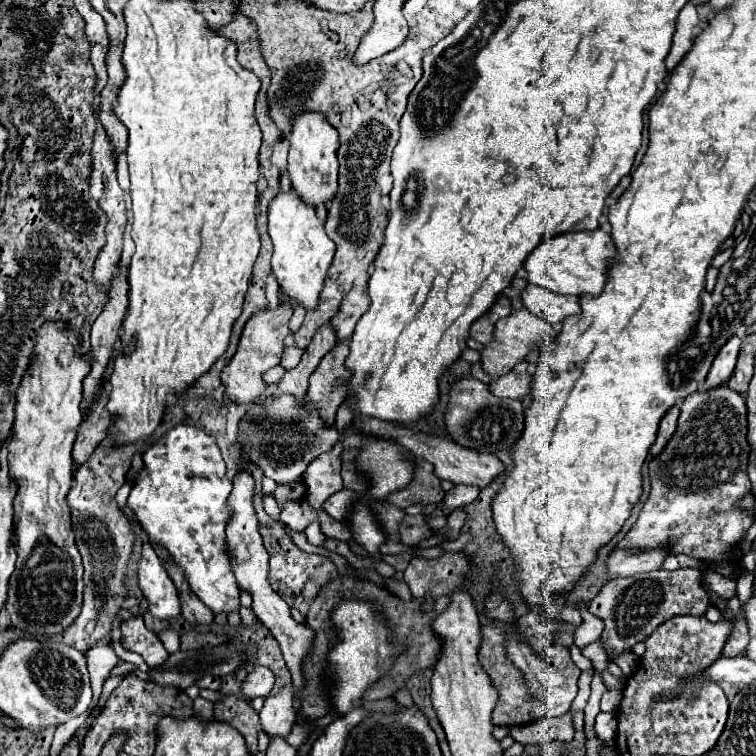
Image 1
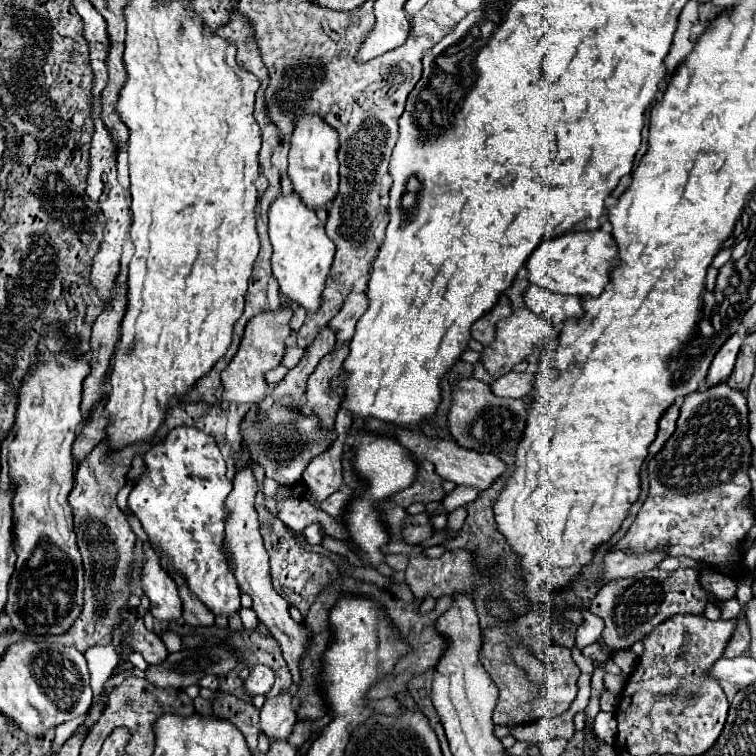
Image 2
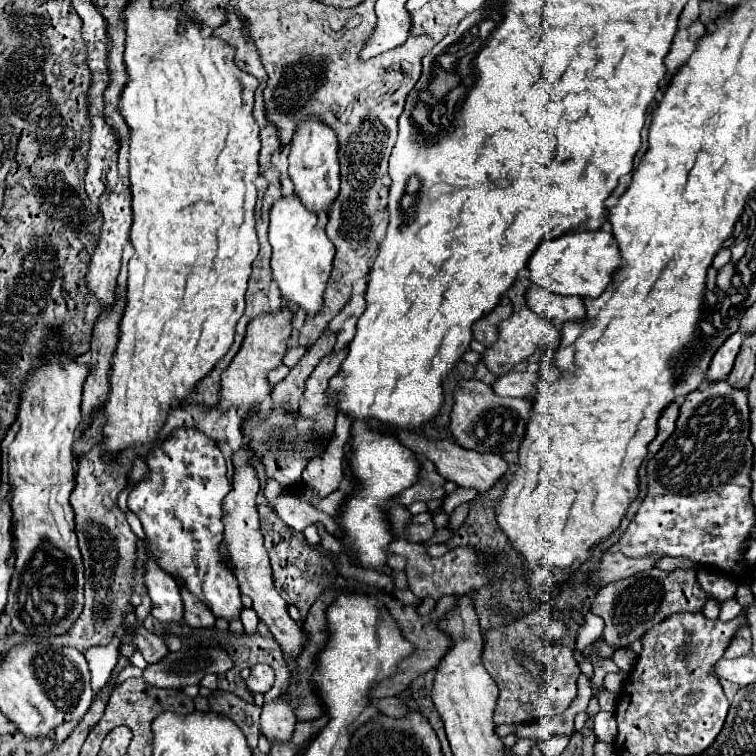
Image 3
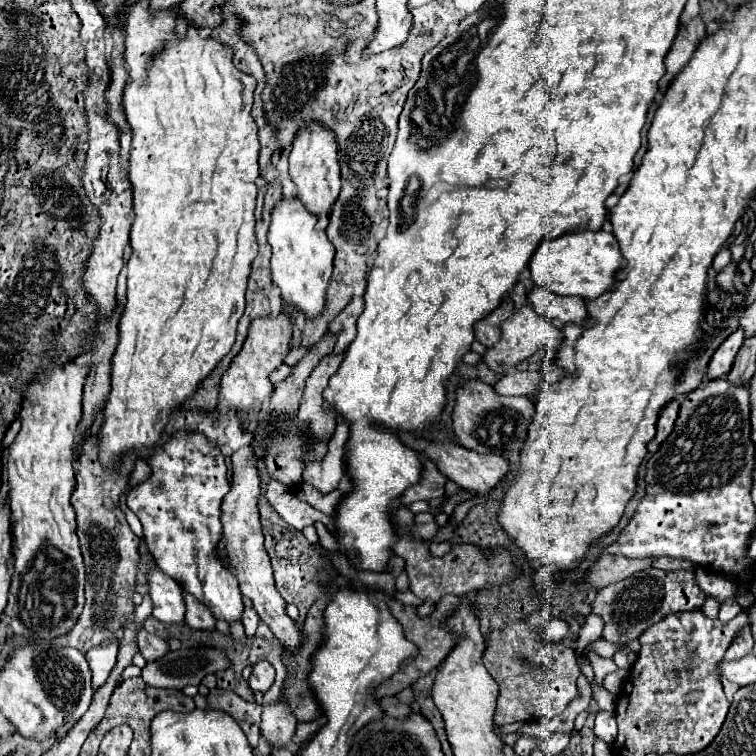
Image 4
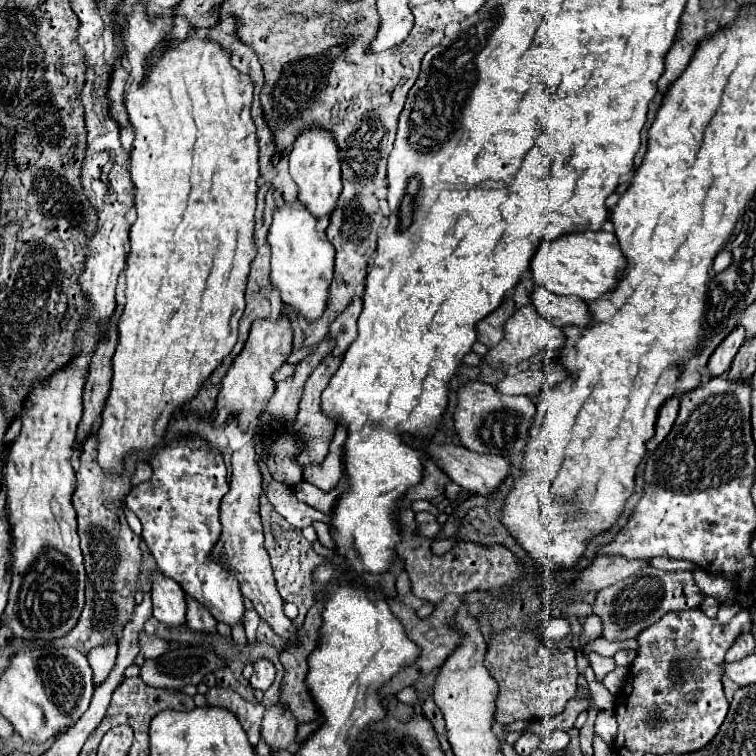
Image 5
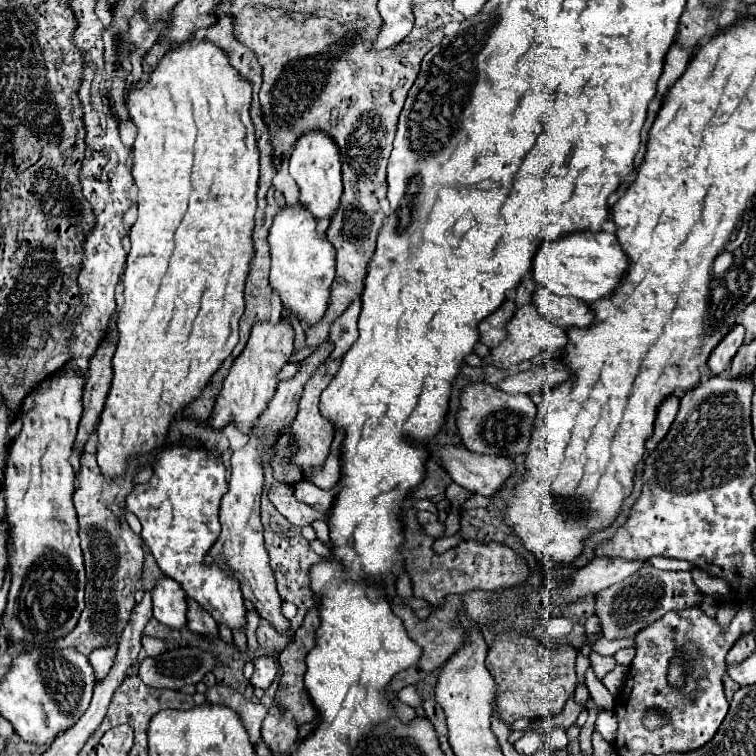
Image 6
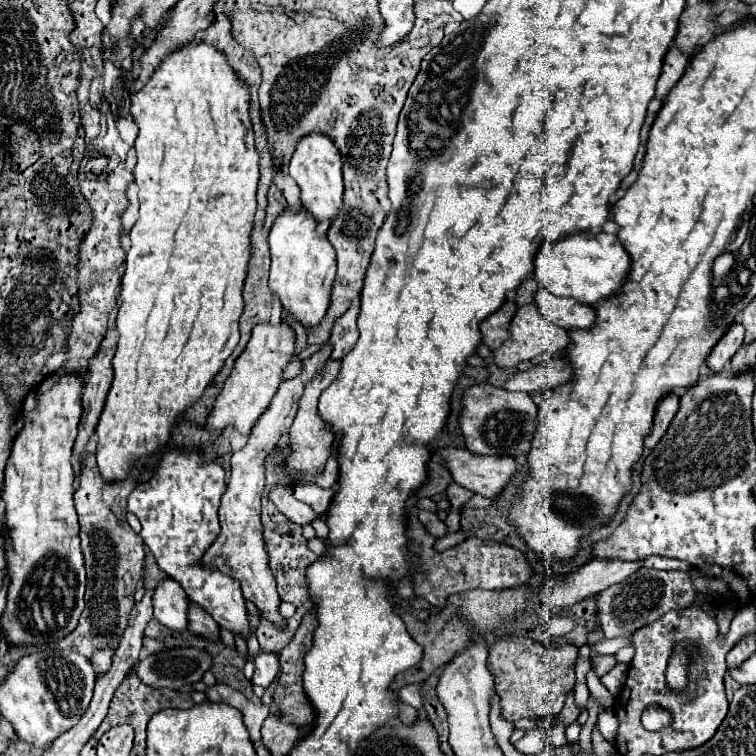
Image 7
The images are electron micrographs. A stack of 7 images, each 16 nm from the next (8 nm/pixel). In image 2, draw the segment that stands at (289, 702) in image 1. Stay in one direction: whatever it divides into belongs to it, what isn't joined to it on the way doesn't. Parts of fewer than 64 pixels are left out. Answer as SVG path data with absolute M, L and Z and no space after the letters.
M284 688L278 696L264 702L260 710L260 728L270 740L274 738L286 740L294 724L296 724L296 712L292 704L292 692L290 688Z

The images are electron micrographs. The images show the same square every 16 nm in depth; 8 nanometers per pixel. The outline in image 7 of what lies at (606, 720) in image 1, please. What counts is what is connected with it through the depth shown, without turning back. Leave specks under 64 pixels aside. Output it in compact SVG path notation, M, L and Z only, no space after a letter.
M602 710L602 712L598 714L596 728L598 728L598 732L604 736L606 742L614 742L616 730L618 730L618 720L616 720L614 712L612 712L612 710Z

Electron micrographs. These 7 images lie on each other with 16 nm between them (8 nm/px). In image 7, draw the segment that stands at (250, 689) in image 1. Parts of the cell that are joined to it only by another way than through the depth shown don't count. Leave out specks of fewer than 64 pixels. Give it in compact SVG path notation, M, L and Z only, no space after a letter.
M272 652L260 654L260 656L256 656L254 664L256 664L256 670L254 670L254 676L252 676L252 684L268 688L274 682L278 668L280 668L278 654L272 654Z

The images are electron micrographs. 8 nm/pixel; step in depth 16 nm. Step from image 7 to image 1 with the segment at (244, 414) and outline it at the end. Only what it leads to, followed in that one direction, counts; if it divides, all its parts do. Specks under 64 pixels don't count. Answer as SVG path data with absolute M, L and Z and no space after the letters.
M280 302L276 308L262 308L248 318L240 336L238 350L232 356L232 360L226 364L226 368L222 370L222 382L226 384L226 392L224 392L226 400L240 404L240 402L256 402L256 400L266 398L264 394L266 384L262 380L262 374L268 368L278 366L282 358L284 338L290 334L288 330L290 316L292 316L292 306L288 302Z

